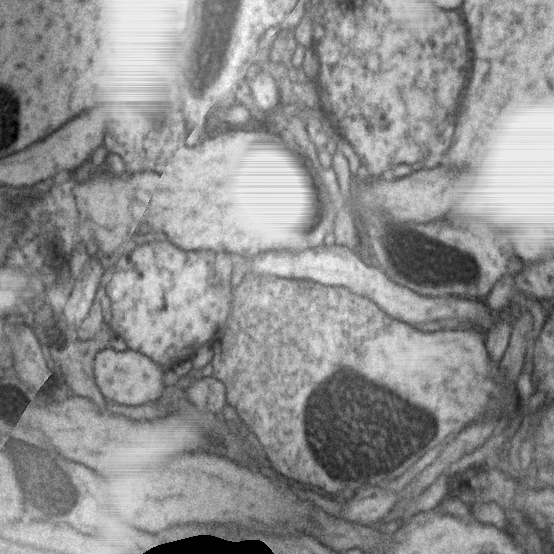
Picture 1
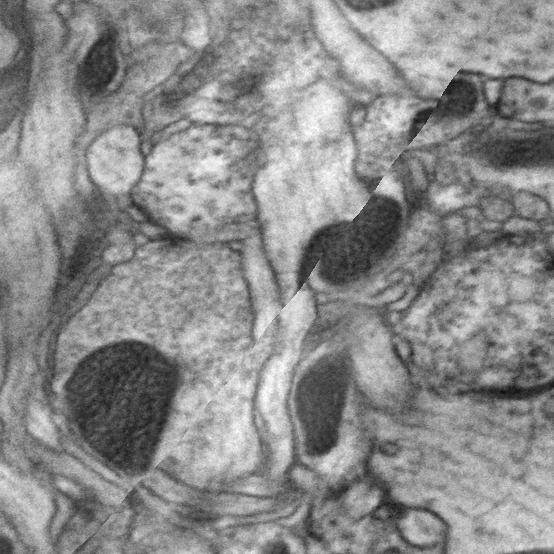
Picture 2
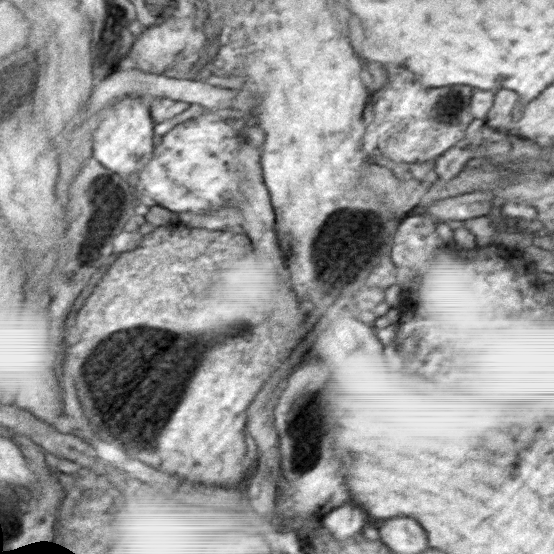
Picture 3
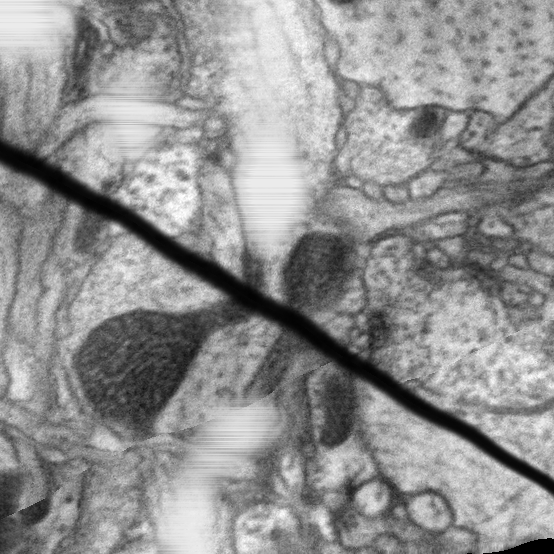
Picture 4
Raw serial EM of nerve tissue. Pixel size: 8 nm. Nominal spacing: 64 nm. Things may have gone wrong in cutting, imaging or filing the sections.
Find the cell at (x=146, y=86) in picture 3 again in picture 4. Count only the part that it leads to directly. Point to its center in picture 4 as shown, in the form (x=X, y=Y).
(x=75, y=116)

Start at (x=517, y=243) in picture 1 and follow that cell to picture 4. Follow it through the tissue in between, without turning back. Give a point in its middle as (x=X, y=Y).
(x=375, y=500)

